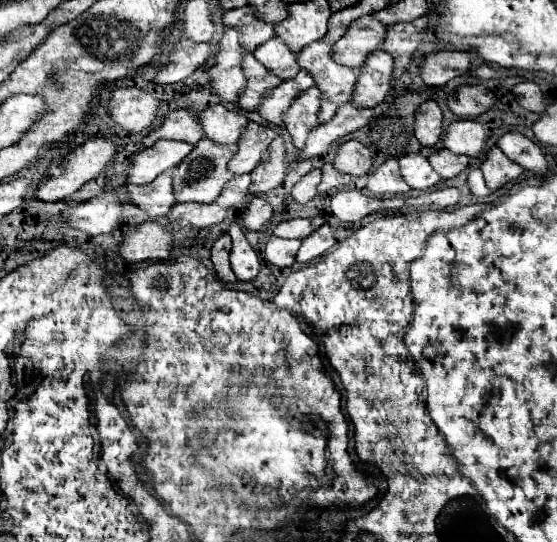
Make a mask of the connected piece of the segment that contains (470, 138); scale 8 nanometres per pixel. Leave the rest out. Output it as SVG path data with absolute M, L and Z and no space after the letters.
M470 119L454 121L446 129L446 135L442 137L446 149L468 157L480 157L486 141L488 141L486 129L478 121L470 121Z

